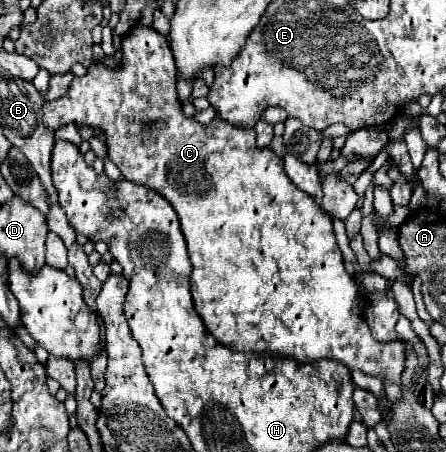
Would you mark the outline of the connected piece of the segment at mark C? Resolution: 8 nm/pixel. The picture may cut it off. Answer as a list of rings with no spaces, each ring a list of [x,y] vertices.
[[[135,27],[131,29],[131,33],[123,39],[121,43],[121,51],[123,51],[123,67],[119,69],[109,69],[103,63],[93,63],[93,67],[87,71],[85,77],[75,77],[71,81],[69,91],[57,99],[57,101],[49,101],[43,107],[43,123],[49,131],[57,131],[63,125],[69,123],[77,123],[77,125],[89,125],[89,127],[101,127],[105,131],[105,145],[109,151],[109,159],[119,167],[119,171],[123,173],[123,177],[127,181],[145,185],[153,191],[157,191],[159,195],[163,195],[173,207],[175,213],[179,215],[181,221],[181,231],[185,235],[187,241],[187,249],[189,249],[189,259],[191,259],[191,295],[193,295],[193,303],[195,309],[199,311],[205,327],[209,329],[209,333],[225,347],[233,349],[233,351],[257,351],[257,353],[271,353],[271,355],[285,355],[297,361],[317,361],[317,359],[335,359],[341,361],[343,365],[347,365],[351,371],[359,369],[367,375],[379,377],[383,381],[393,381],[399,383],[401,381],[401,371],[405,369],[405,347],[401,341],[393,341],[393,343],[377,343],[371,337],[371,331],[365,323],[365,319],[361,317],[361,309],[365,305],[355,281],[351,275],[347,275],[345,267],[343,267],[343,255],[341,249],[337,245],[335,233],[333,233],[333,223],[329,213],[325,213],[315,199],[297,189],[291,179],[287,177],[285,169],[283,169],[283,159],[277,157],[271,149],[261,149],[257,147],[257,135],[253,129],[237,129],[237,127],[229,127],[229,123],[225,123],[223,119],[213,119],[209,125],[201,125],[195,119],[189,119],[183,115],[181,111],[181,101],[177,97],[177,89],[175,89],[175,81],[177,81],[177,67],[175,67],[175,59],[169,47],[169,39],[159,35],[157,31],[153,31],[153,27]]]

